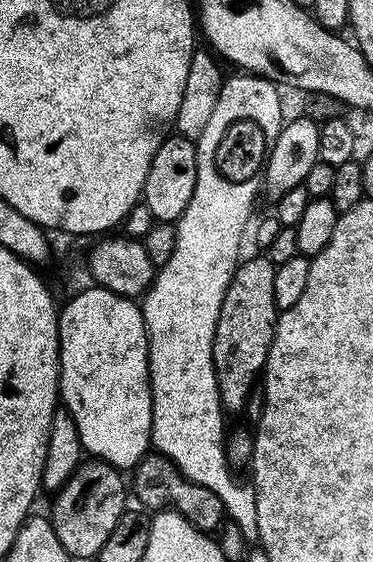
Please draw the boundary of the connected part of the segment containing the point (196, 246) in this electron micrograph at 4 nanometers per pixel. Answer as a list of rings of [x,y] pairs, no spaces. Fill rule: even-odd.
[[[214,167],[204,169],[204,173],[197,171],[190,203],[174,225],[176,235],[168,262],[157,268],[152,286],[142,298],[144,326],[148,332],[148,382],[152,384],[152,445],[155,452],[170,458],[186,479],[214,491],[214,495],[222,499],[227,520],[238,525],[248,543],[258,538],[258,503],[255,491],[232,474],[234,469],[226,450],[226,413],[220,404],[220,392],[216,386],[212,348],[222,299],[241,256],[246,223],[261,187],[260,177],[246,177],[238,173],[232,179],[224,177],[223,173],[216,173]]]

